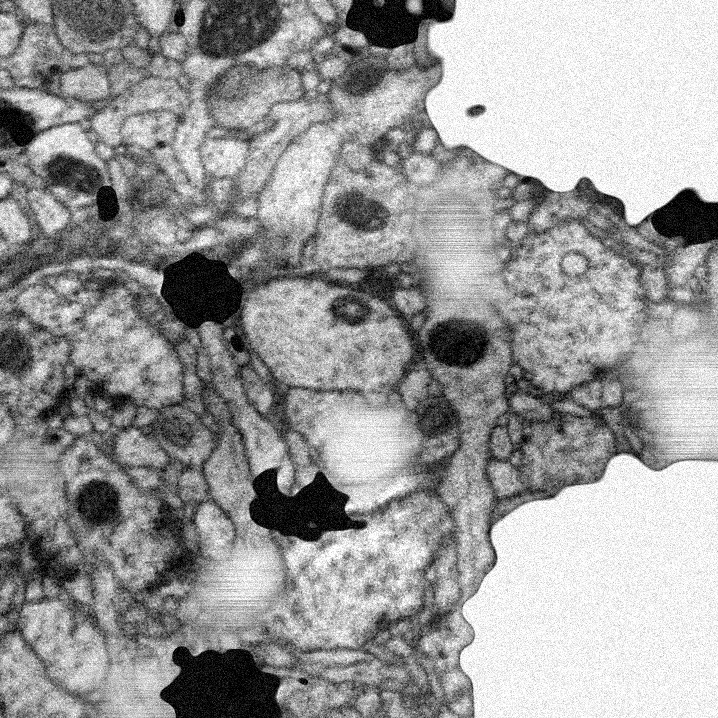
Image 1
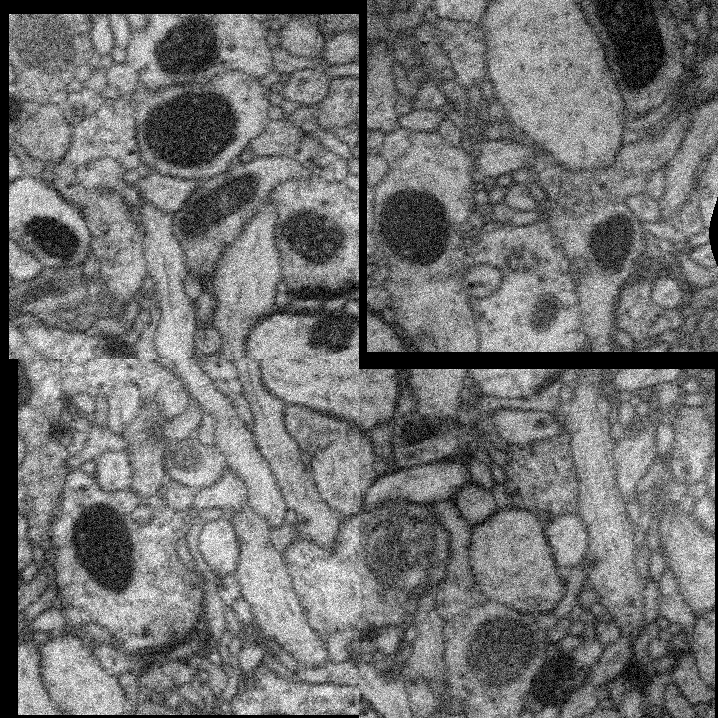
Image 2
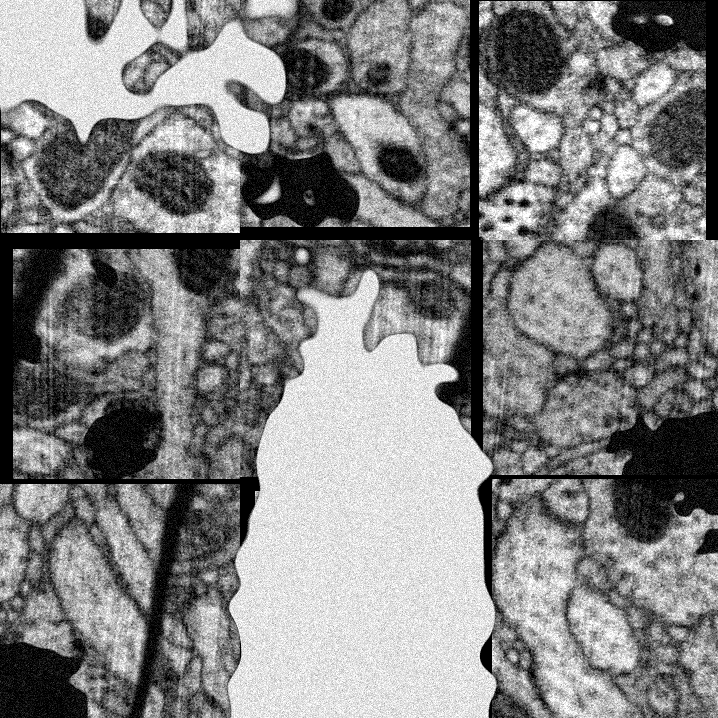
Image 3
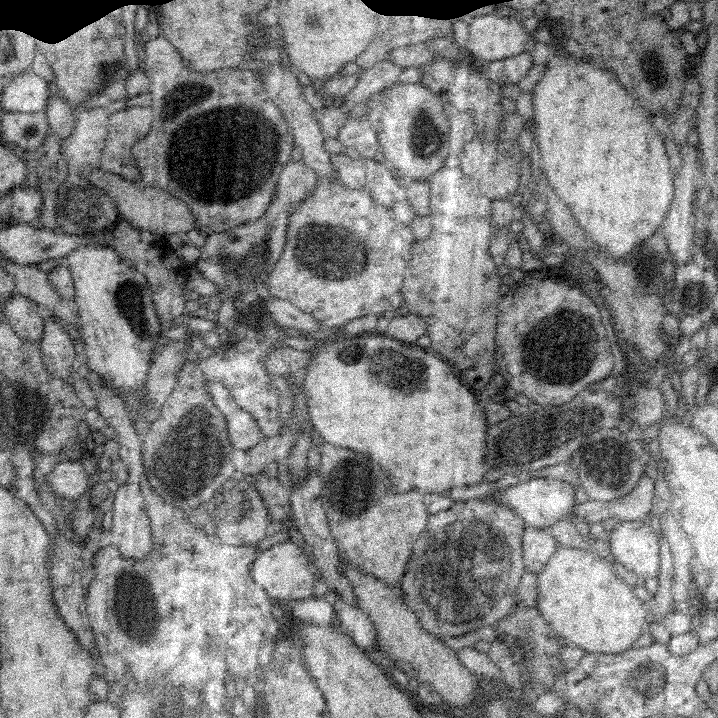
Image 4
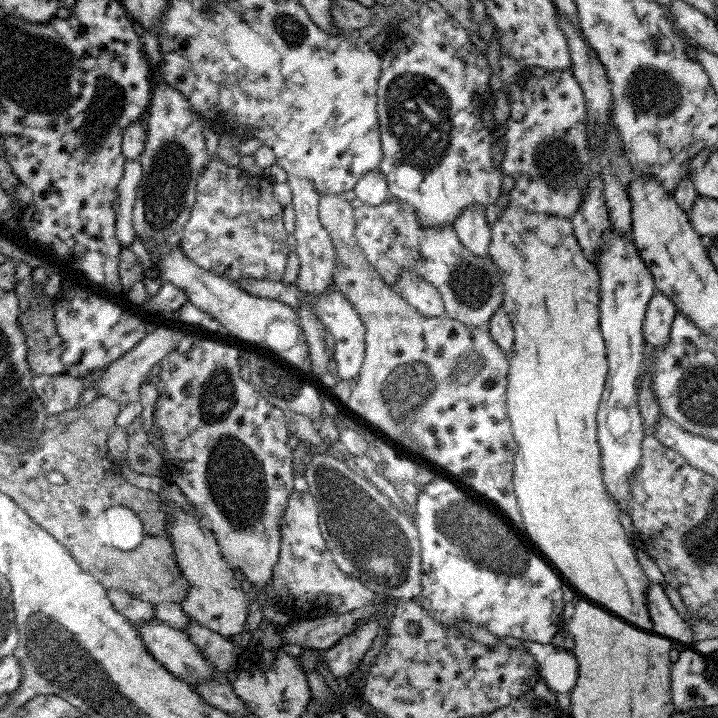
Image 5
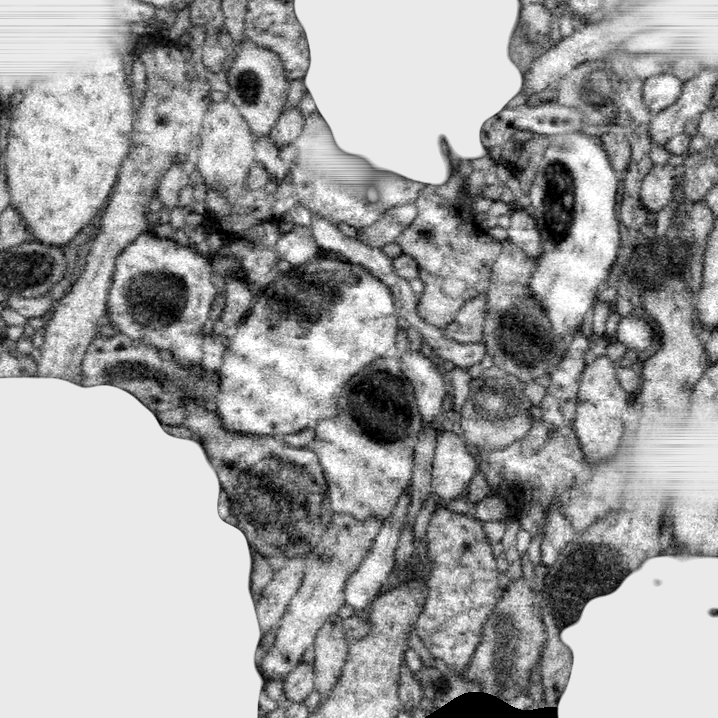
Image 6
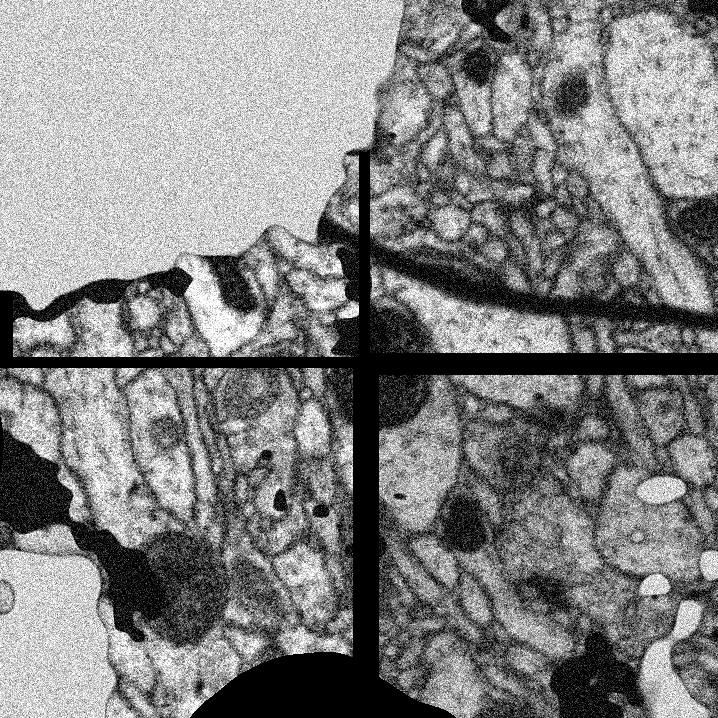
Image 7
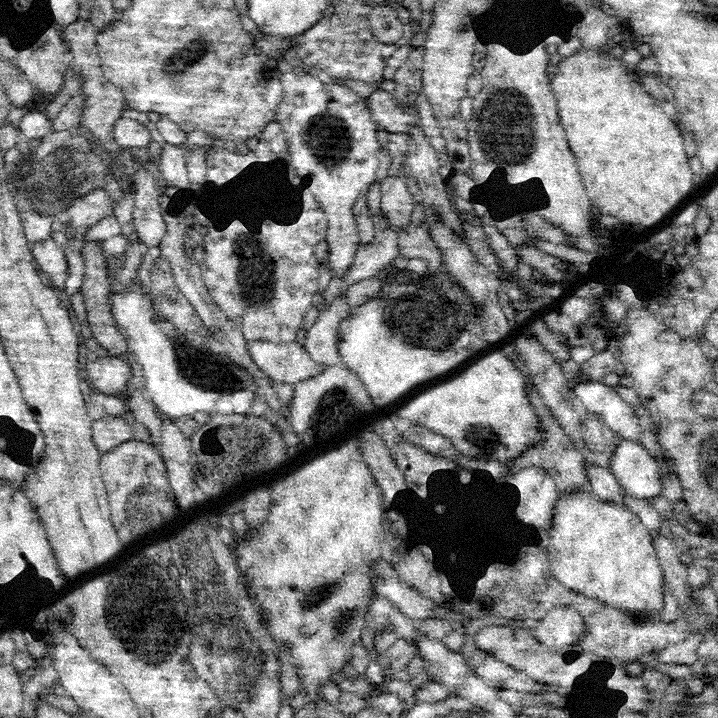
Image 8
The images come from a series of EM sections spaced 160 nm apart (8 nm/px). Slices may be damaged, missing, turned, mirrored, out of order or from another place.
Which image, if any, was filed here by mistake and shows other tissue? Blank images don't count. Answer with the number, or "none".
5

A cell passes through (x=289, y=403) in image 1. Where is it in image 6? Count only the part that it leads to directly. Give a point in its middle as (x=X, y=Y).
(x=365, y=452)

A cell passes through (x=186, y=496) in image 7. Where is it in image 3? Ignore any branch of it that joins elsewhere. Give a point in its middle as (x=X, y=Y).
(x=624, y=174)

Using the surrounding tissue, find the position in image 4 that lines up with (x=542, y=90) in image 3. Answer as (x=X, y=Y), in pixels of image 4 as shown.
(x=45, y=448)

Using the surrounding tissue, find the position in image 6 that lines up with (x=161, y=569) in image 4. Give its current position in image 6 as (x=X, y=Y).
(x=580, y=445)

